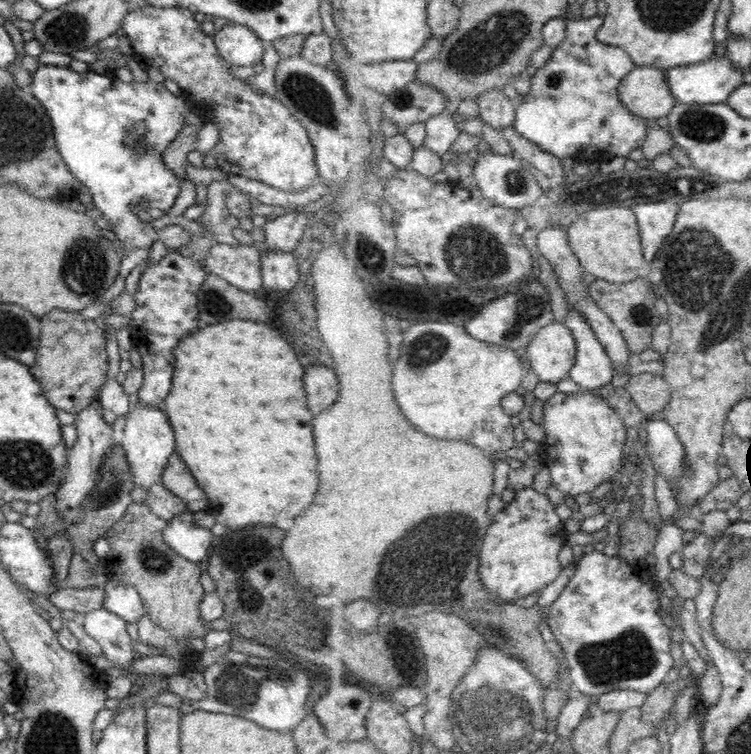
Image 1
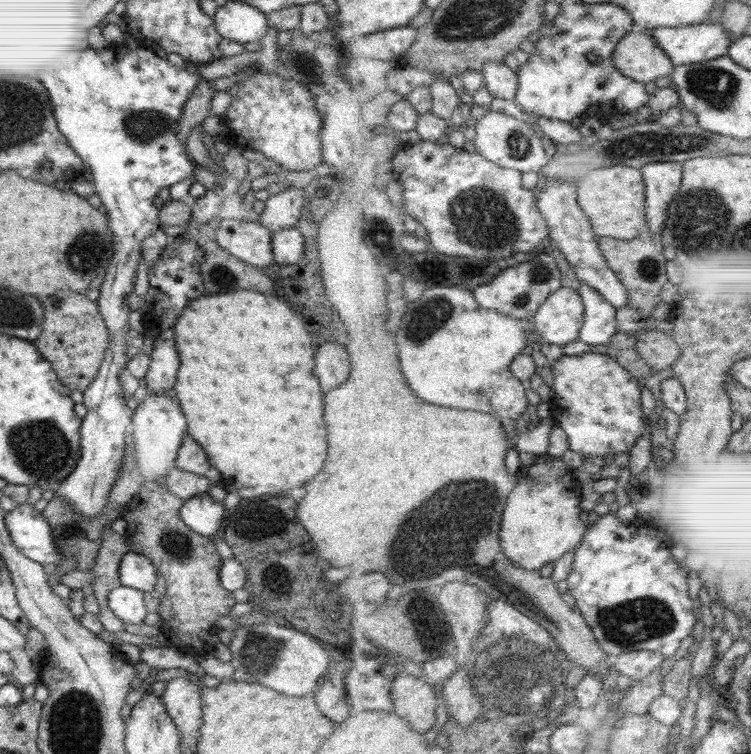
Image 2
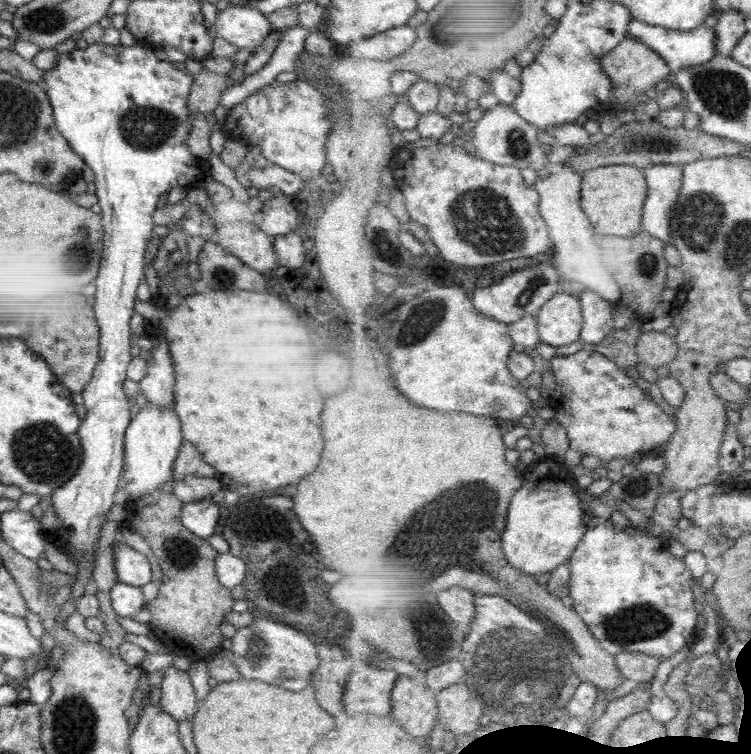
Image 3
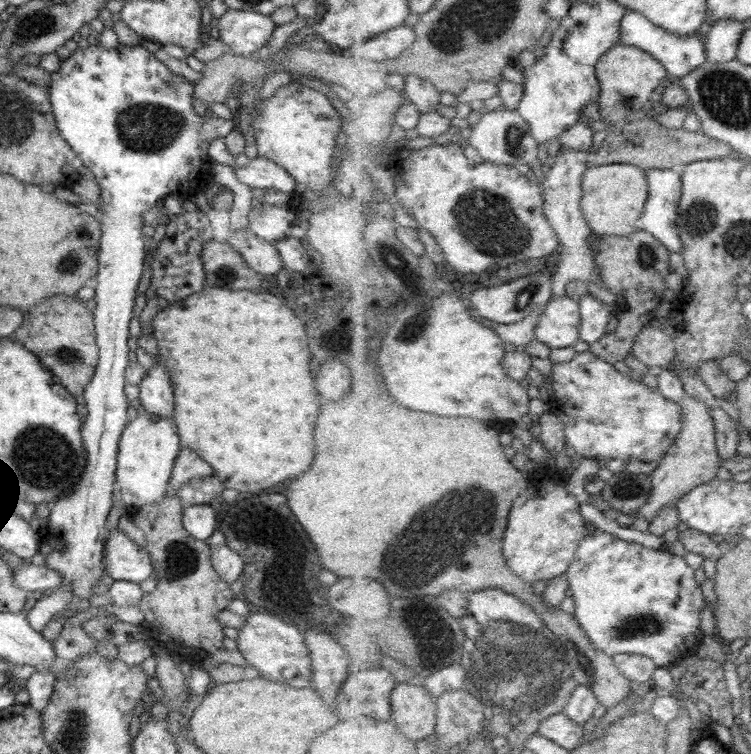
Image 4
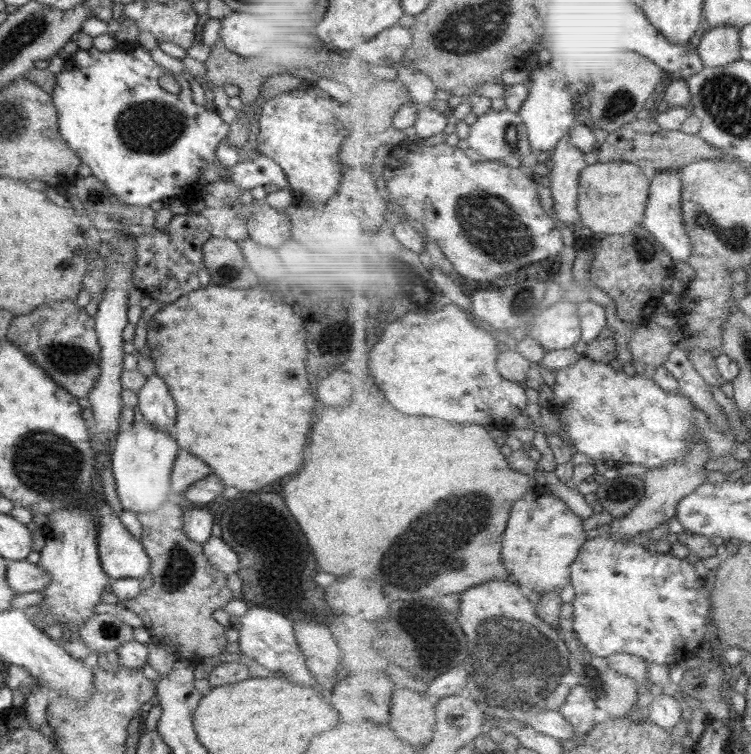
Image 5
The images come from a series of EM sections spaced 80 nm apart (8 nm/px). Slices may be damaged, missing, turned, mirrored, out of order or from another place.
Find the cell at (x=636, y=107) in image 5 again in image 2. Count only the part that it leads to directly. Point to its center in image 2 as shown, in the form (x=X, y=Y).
(x=639, y=56)

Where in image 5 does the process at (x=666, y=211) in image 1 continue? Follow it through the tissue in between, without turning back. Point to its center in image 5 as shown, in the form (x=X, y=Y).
(x=664, y=217)

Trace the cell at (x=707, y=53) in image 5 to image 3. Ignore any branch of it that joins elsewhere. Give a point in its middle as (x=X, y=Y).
(x=730, y=27)

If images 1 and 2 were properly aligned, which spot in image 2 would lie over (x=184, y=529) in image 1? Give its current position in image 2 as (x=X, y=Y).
(x=201, y=504)

